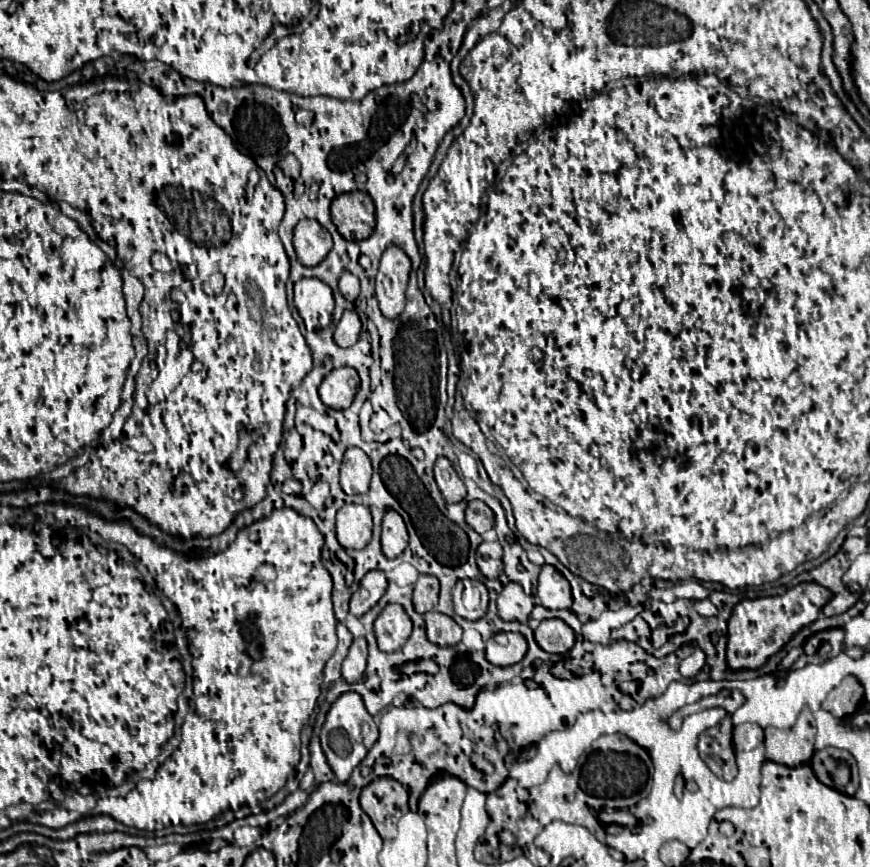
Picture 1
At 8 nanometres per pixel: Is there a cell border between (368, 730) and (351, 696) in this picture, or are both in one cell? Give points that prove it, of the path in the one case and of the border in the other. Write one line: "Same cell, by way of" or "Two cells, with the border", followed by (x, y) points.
Same cell, by way of (360, 714)

